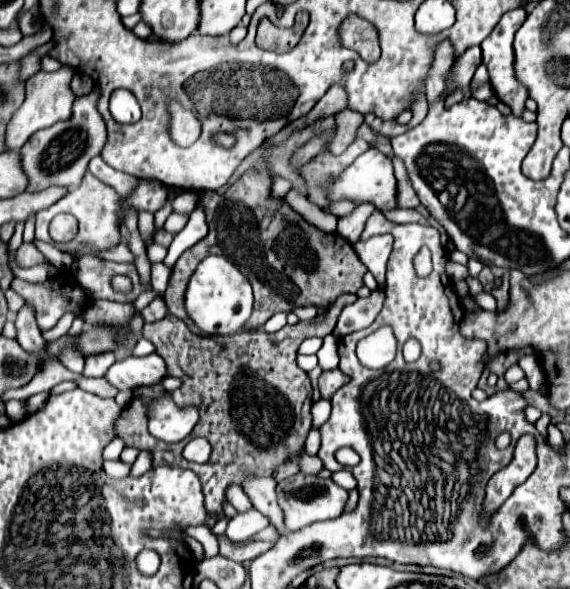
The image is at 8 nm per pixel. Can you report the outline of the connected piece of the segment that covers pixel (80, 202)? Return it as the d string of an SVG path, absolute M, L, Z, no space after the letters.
M87 173L81 181L81 185L77 189L71 189L61 201L57 201L55 205L43 209L37 213L37 229L35 229L35 237L43 239L47 243L51 243L53 239L49 237L49 223L55 215L59 213L69 213L77 219L79 223L79 231L75 237L75 243L83 243L89 241L93 243L97 249L107 249L113 247L121 241L121 227L117 227L117 203L119 203L119 195L115 193L113 187L101 183L97 177L93 177L91 173Z

